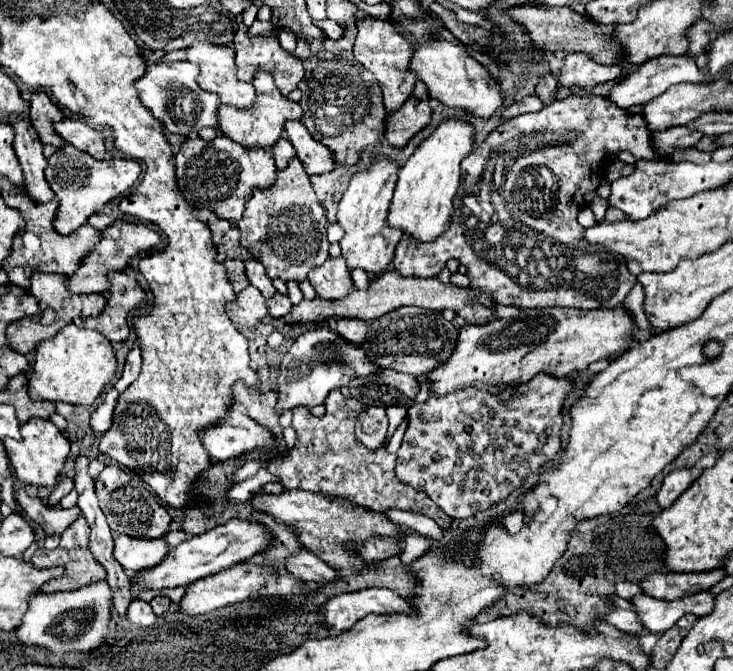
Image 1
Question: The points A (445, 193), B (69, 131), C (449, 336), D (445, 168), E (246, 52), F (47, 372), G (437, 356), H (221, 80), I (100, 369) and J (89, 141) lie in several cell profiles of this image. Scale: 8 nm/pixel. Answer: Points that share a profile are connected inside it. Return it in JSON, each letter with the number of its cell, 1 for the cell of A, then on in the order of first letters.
{"A":1,"B":2,"C":3,"D":1,"E":4,"F":5,"G":3,"H":6,"I":5,"J":2}

